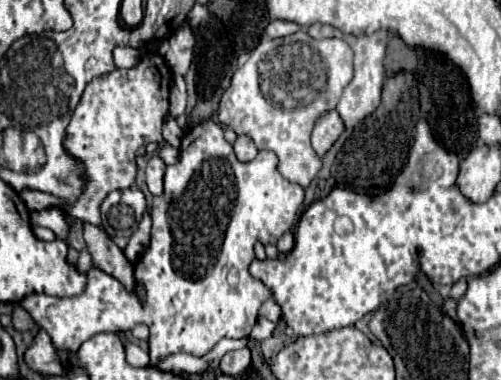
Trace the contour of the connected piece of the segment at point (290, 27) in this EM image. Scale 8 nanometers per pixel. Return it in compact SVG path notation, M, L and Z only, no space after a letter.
M270 21L270 25L266 27L266 35L268 37L286 37L290 33L296 33L300 27L292 21Z

